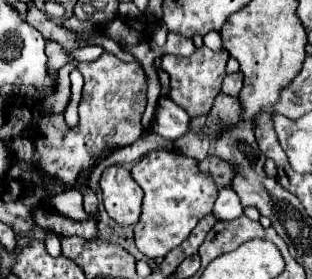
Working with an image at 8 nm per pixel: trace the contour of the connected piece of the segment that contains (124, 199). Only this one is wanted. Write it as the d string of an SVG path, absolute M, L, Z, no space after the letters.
M118 165L106 167L100 179L102 201L108 215L120 225L134 225L140 217L142 189L132 179L130 171Z

